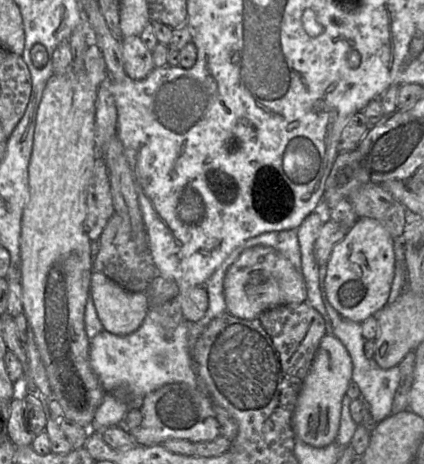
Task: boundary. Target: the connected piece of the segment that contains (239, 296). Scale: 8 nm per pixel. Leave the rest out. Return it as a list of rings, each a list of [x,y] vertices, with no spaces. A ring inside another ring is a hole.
[[[255,246],[245,250],[227,270],[224,277],[226,308],[233,316],[255,319],[271,308],[301,304],[307,301],[307,288],[301,271],[271,247]]]

